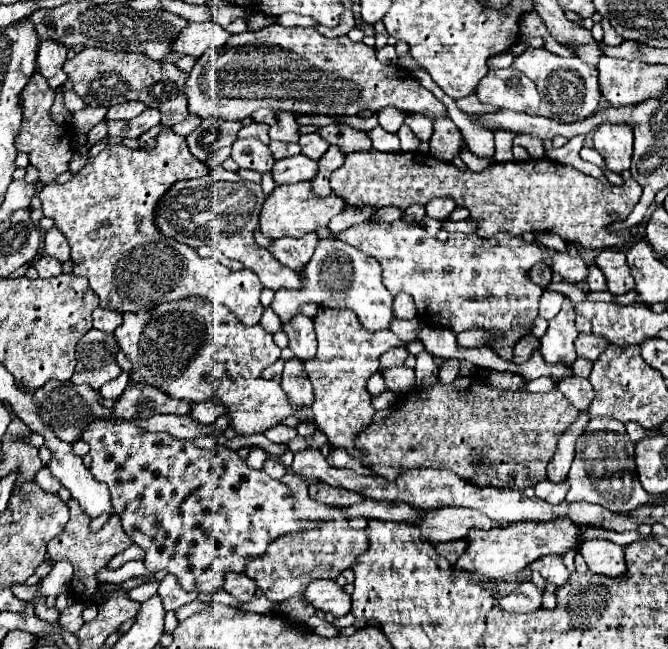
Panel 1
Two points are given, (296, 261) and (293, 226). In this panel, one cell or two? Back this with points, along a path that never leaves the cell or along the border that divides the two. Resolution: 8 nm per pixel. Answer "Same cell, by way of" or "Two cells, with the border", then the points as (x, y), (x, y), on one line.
Two cells, with the border (273, 240), (282, 238), (300, 239), (308, 234), (317, 234)

